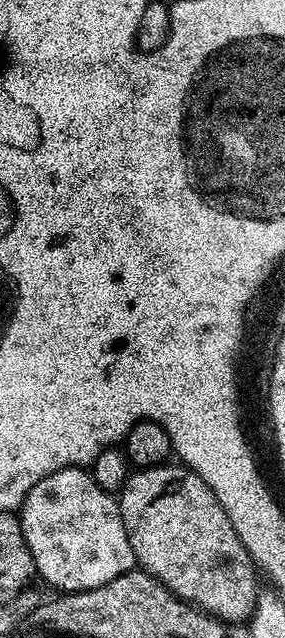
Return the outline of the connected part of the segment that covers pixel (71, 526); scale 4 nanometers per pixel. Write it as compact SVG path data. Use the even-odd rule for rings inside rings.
M68 467L43 477L43 481L34 485L21 502L19 518L36 574L42 575L51 586L58 587L58 592L95 589L96 586L105 585L135 567L131 541L123 525L121 504L93 480L92 474L86 468Z

